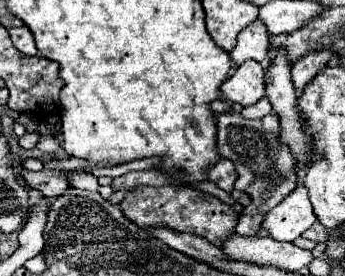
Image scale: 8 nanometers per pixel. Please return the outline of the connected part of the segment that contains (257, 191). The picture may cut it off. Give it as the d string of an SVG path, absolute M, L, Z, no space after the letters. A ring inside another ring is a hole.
M239 109L227 115L225 113L219 115L217 153L235 163L235 169L239 173L235 189L251 197L251 205L245 207L239 217L237 233L255 235L261 227L263 215L271 211L275 205L279 205L297 187L297 167L295 167L297 161L293 159L293 153L281 143L281 119L277 119L275 113L269 113L261 119L249 121L239 115Z

